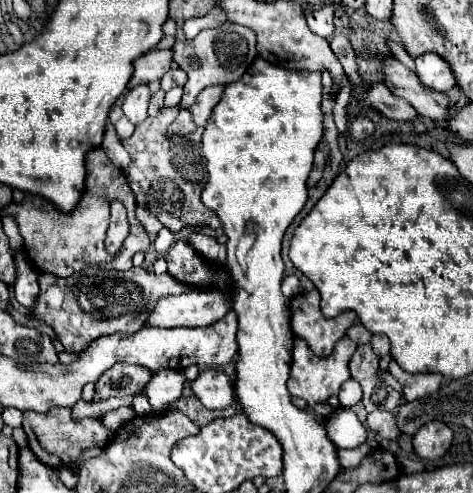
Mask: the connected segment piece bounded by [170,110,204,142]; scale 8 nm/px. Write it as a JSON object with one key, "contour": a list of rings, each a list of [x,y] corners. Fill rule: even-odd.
{"contour":[[[180,110],[180,114],[178,114],[178,118],[174,120],[174,124],[170,124],[170,136],[174,136],[174,134],[192,136],[194,142],[200,142],[202,132],[204,132],[204,128],[200,128],[200,126],[194,124],[192,112],[188,112],[188,110]]]}

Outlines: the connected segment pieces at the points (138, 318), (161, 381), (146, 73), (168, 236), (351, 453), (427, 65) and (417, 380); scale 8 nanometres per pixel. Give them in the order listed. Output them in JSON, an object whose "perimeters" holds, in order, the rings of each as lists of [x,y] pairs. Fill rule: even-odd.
{"perimeters":[[[[88,266],[80,272],[74,272],[70,278],[58,278],[52,274],[42,274],[40,276],[42,292],[32,308],[32,316],[44,320],[48,326],[52,326],[58,334],[58,340],[64,344],[66,352],[84,352],[86,346],[104,336],[104,334],[114,334],[114,332],[126,332],[134,334],[138,332],[144,324],[146,318],[154,306],[154,302],[160,296],[166,294],[182,294],[192,288],[186,288],[186,284],[178,284],[168,274],[156,276],[154,272],[148,272],[144,268],[130,268],[126,272],[122,270],[108,270],[102,266]],[[56,284],[62,292],[62,306],[60,308],[50,308],[46,298],[44,298],[44,286]]],[[[162,370],[152,376],[150,384],[144,388],[144,394],[152,404],[154,412],[158,412],[164,410],[166,404],[178,400],[182,396],[182,388],[184,388],[182,370]]],[[[172,48],[146,52],[142,58],[138,58],[134,62],[134,76],[132,76],[130,84],[128,84],[128,88],[132,88],[134,84],[140,84],[140,82],[150,84],[154,80],[160,80],[170,70],[172,56],[174,56]]],[[[162,228],[156,242],[154,242],[154,248],[158,250],[158,254],[166,254],[170,250],[172,242],[174,242],[174,234],[168,228]]],[[[370,436],[370,438],[366,440],[366,444],[354,448],[354,450],[340,450],[340,462],[342,462],[342,468],[354,468],[354,466],[358,466],[360,460],[362,460],[364,456],[368,456],[370,450],[376,446],[374,442],[376,442],[374,436]]],[[[434,52],[416,58],[416,76],[422,86],[434,92],[450,92],[452,86],[456,84],[450,66]]],[[[394,360],[390,362],[388,370],[402,384],[402,394],[408,402],[424,398],[430,392],[436,392],[440,388],[440,382],[442,382],[440,374],[410,374],[410,372],[404,372]]]]}

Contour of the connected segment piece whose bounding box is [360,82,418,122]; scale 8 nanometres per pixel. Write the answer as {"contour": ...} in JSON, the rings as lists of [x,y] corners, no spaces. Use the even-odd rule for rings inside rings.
{"contour":[[[382,82],[372,84],[372,88],[366,94],[360,94],[360,98],[364,98],[364,102],[374,106],[378,112],[382,112],[390,120],[406,122],[406,120],[418,118],[418,112],[414,110],[414,106],[408,104],[406,100],[390,94]]]}

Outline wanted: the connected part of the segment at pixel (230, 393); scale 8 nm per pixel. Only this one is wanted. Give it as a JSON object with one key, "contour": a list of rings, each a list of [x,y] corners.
{"contour":[[[214,368],[200,372],[198,378],[192,382],[192,390],[210,410],[222,410],[236,402],[232,378]]]}

